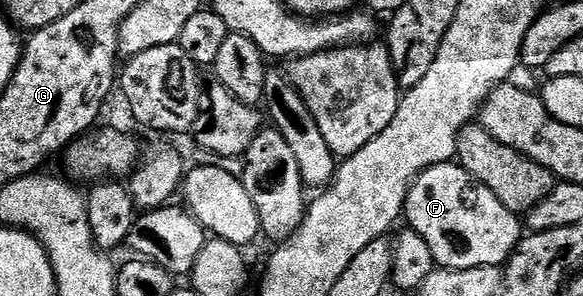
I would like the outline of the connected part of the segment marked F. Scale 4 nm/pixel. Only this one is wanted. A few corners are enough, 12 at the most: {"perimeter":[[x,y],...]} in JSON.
{"perimeter":[[455,161],[403,217],[440,268],[503,267],[522,222]]}

